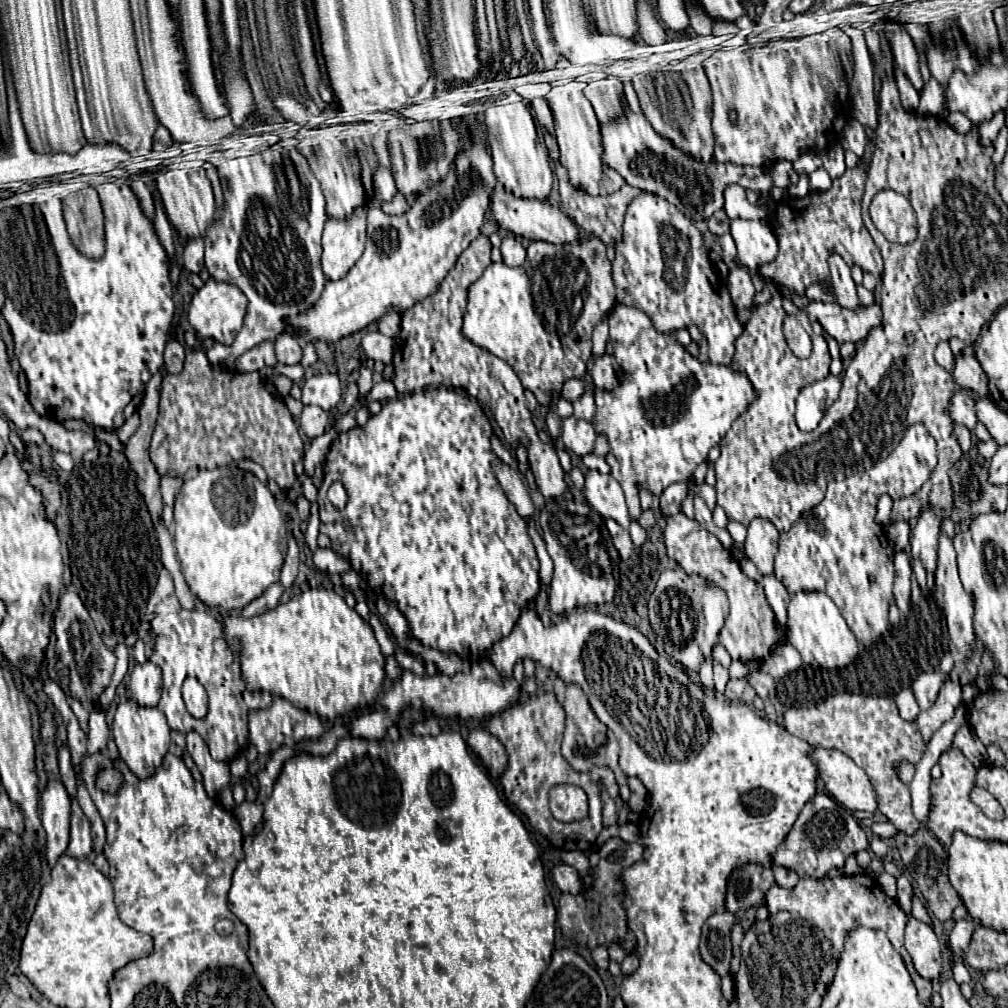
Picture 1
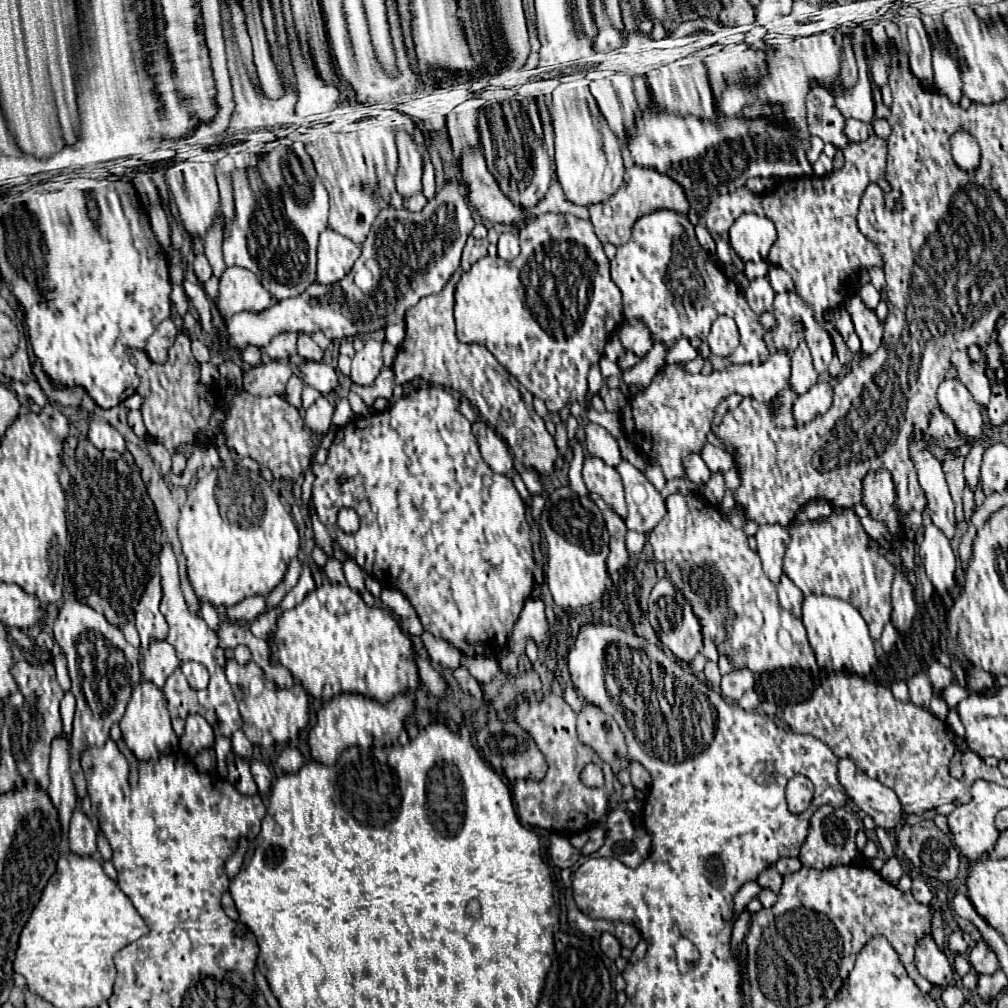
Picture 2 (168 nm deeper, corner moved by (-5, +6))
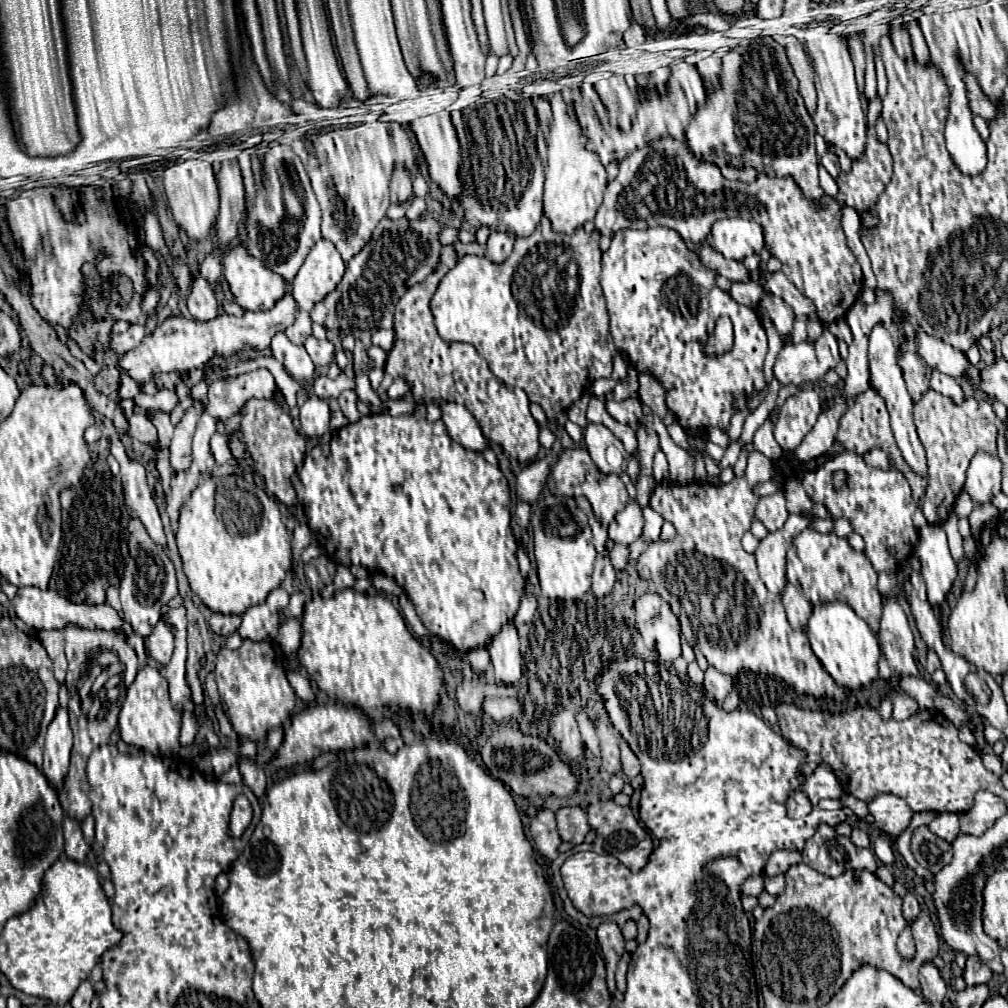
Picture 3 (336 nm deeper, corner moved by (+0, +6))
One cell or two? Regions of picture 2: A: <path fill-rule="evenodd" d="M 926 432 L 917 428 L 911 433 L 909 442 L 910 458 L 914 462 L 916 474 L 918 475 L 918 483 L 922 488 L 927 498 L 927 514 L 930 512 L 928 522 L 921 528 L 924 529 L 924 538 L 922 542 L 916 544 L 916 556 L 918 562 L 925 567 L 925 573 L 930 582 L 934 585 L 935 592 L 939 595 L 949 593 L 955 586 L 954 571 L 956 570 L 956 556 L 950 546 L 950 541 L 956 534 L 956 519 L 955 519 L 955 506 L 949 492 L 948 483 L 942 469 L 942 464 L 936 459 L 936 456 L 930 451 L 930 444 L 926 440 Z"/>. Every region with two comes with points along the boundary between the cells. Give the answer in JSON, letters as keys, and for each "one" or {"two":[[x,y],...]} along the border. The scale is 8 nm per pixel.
{"A":{"two":[[928,521],[933,523],[951,540]]}}

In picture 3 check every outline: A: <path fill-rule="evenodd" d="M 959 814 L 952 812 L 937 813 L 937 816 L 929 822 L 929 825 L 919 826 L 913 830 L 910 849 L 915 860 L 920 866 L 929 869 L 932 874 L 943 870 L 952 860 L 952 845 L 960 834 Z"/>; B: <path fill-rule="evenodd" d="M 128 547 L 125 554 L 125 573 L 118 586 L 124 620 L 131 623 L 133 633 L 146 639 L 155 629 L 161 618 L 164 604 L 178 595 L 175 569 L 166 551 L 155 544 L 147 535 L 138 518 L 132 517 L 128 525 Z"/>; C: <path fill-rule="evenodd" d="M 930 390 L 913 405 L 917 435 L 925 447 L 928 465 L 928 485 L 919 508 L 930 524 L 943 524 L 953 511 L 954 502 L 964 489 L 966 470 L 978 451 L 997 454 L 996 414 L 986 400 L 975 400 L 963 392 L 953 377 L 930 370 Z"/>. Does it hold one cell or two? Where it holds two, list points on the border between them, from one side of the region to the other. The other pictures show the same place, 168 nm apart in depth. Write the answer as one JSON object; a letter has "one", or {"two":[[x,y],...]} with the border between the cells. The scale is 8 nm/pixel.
{"A":{"two":[[928,825],[934,833],[951,845]]},"B":"one","C":{"two":[[930,389],[932,388],[945,395],[954,404],[959,404],[968,397]]}}

